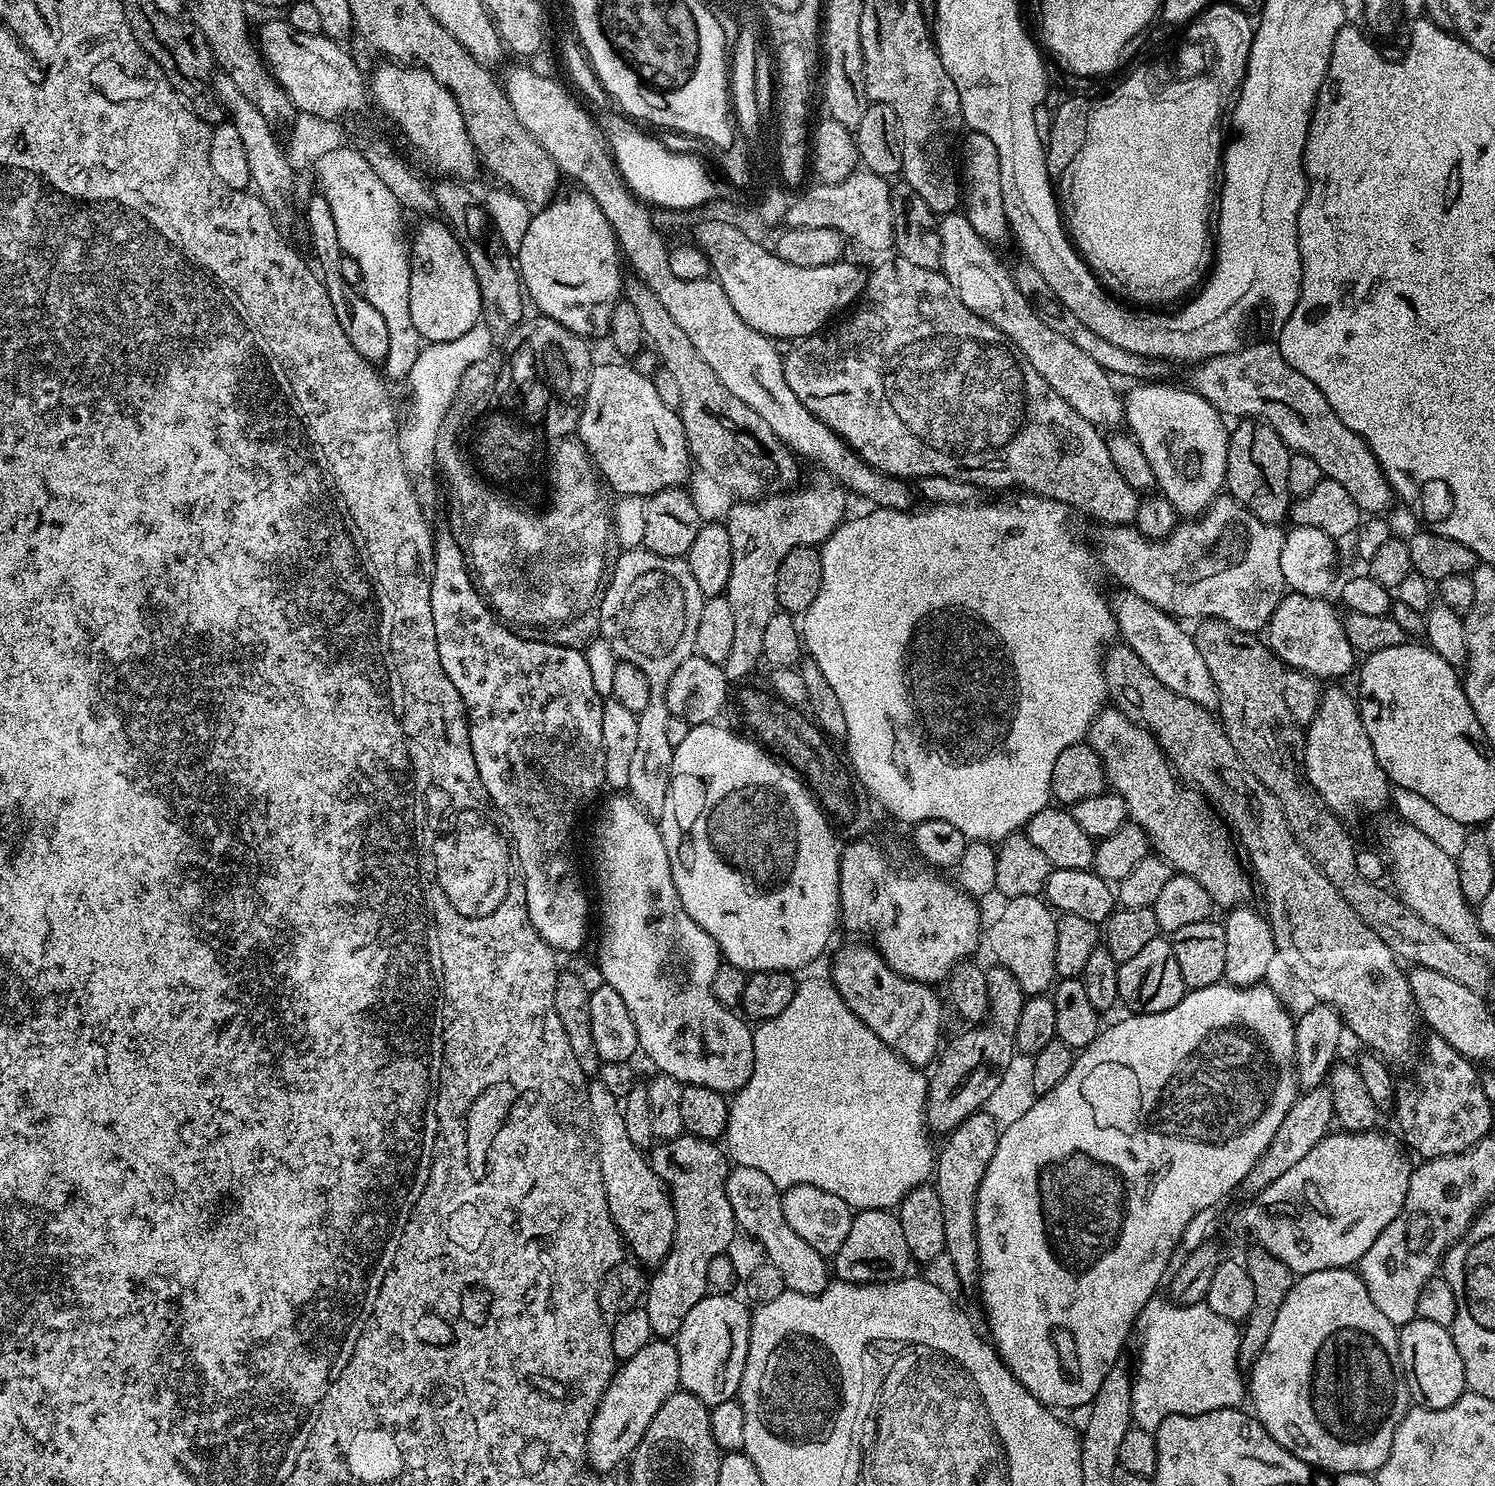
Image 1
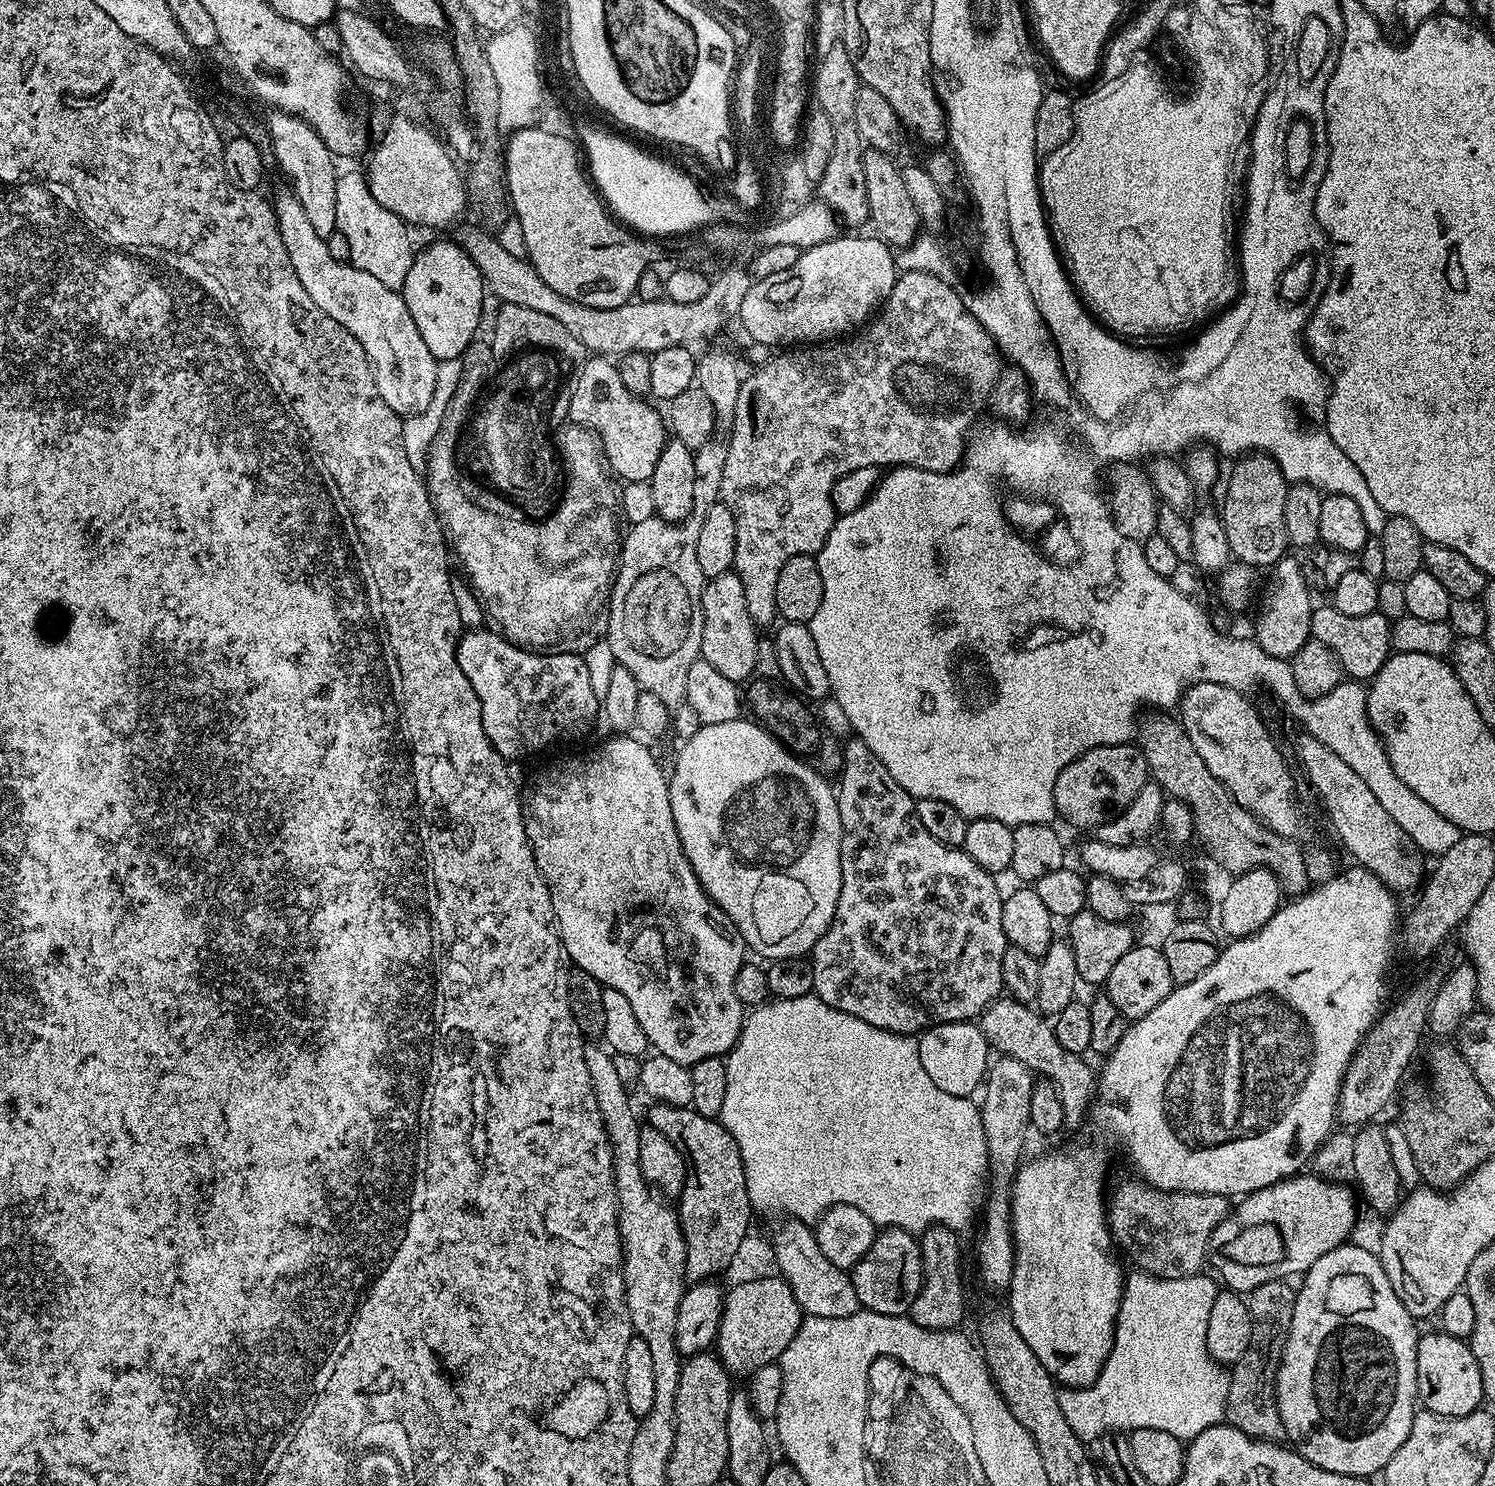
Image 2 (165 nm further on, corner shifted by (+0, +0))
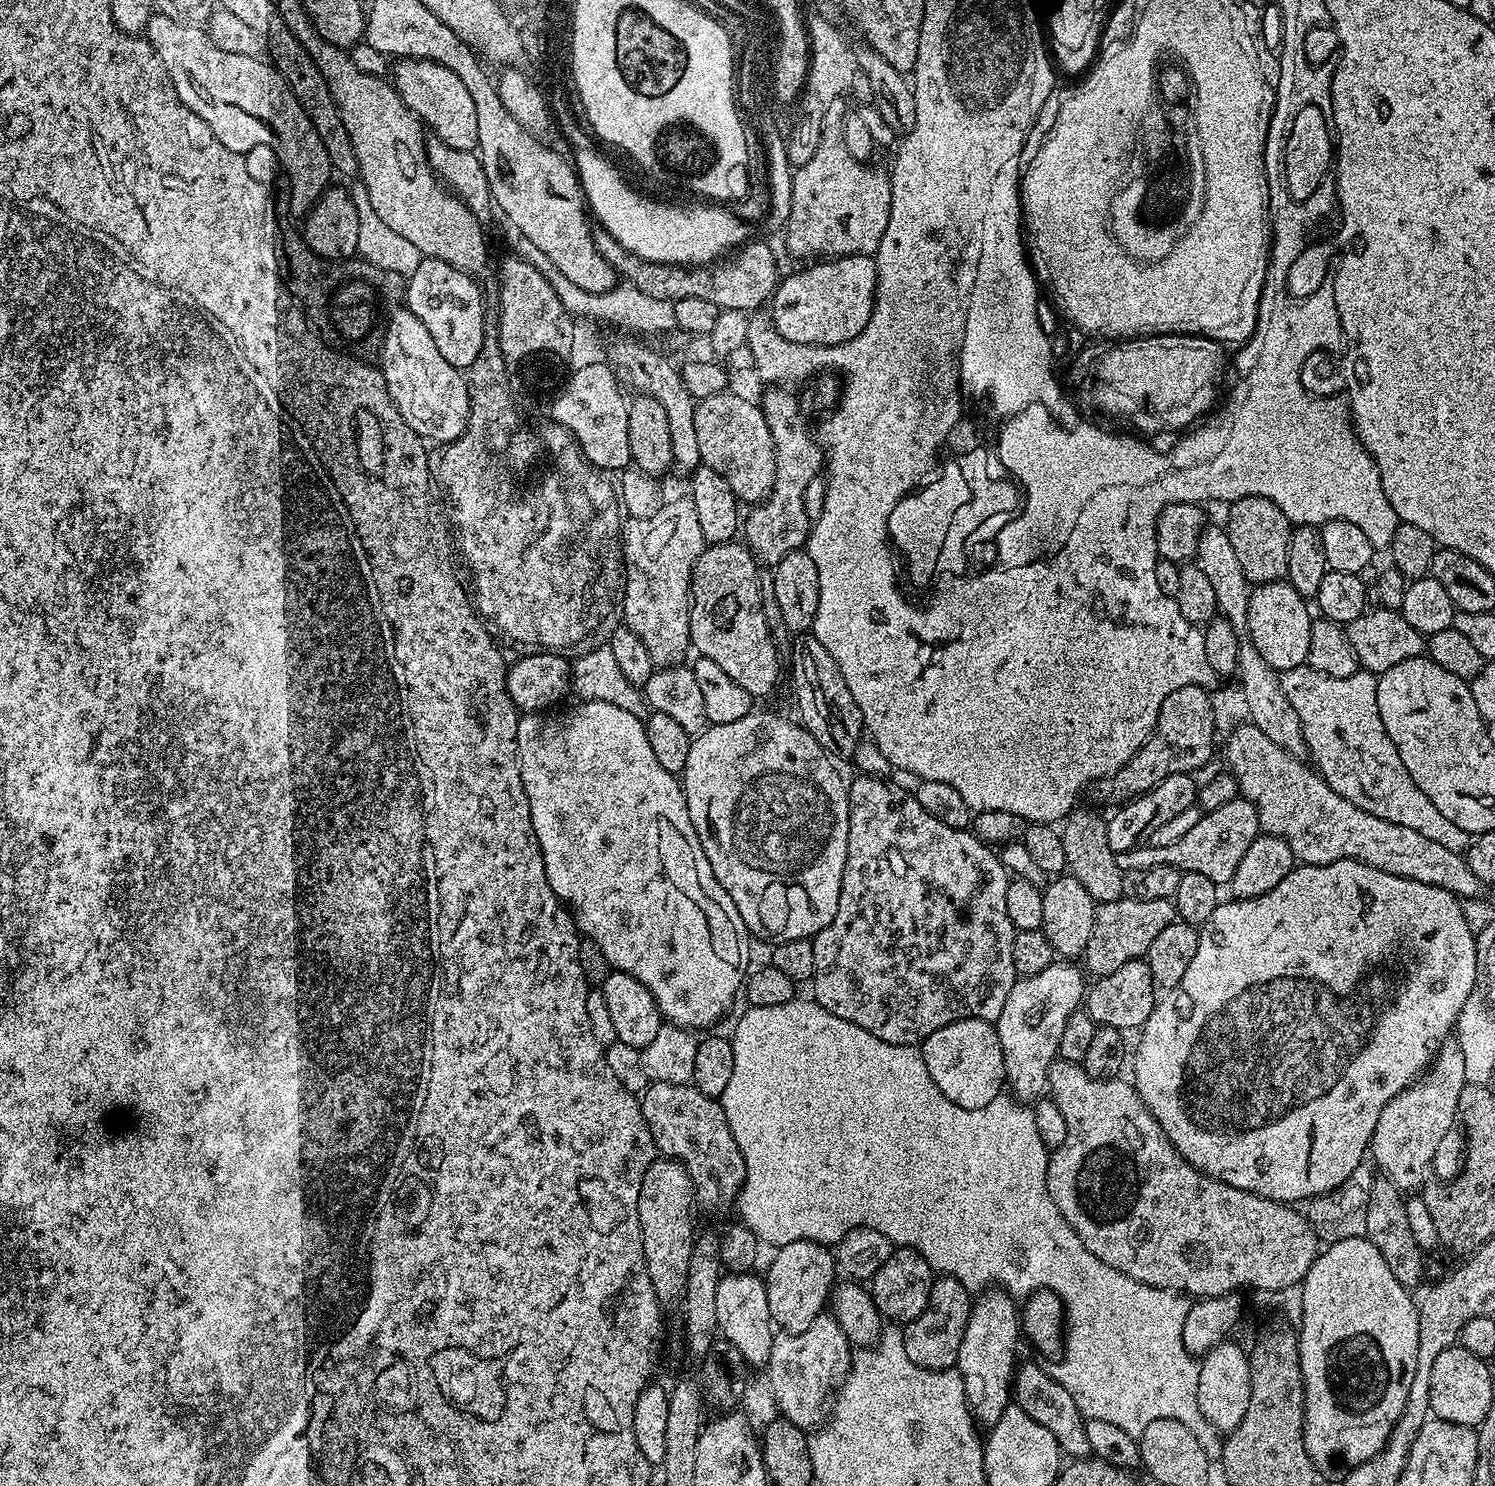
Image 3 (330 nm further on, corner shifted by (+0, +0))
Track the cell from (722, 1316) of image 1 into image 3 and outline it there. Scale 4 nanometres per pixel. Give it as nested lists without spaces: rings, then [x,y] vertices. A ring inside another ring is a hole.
[[[813,1240],[790,1242],[778,1248],[774,1262],[763,1273],[766,1286],[766,1302],[770,1302],[770,1314],[787,1334],[802,1334],[814,1326],[814,1318],[825,1311],[830,1291],[838,1280],[838,1269],[833,1249]]]

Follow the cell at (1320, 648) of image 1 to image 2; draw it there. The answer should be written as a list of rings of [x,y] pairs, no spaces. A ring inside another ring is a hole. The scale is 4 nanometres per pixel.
[[[1316,606],[1312,609],[1311,639],[1322,642],[1322,646],[1330,646],[1353,681],[1370,682],[1392,652],[1392,624],[1377,611],[1362,614],[1362,618],[1350,618],[1350,614],[1342,614],[1337,608]]]

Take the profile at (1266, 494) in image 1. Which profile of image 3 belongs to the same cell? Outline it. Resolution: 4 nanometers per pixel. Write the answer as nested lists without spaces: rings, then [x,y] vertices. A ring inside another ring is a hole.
[[[1257,496],[1233,500],[1227,508],[1226,531],[1230,546],[1234,546],[1234,554],[1242,565],[1242,574],[1246,574],[1249,585],[1257,586],[1285,579],[1290,562],[1290,534],[1294,527],[1286,514],[1282,514],[1282,510],[1278,510],[1278,506],[1274,506],[1270,498]]]

